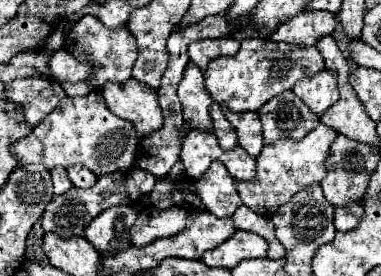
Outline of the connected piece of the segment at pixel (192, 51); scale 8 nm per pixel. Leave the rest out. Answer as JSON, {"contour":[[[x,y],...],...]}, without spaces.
{"contour":[[[224,37],[224,39],[204,39],[196,41],[188,47],[190,61],[200,67],[200,71],[206,69],[208,61],[220,55],[236,55],[240,49],[240,41],[234,37]]]}

